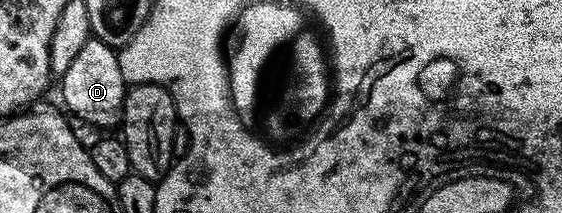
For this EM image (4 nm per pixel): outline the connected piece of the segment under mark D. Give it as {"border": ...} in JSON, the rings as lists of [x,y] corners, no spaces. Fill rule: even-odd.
{"border":[[[91,36],[84,44],[84,48],[80,48],[76,60],[72,60],[68,72],[60,75],[60,82],[62,82],[63,102],[61,105],[73,117],[88,120],[88,124],[96,124],[100,128],[117,127],[121,123],[128,83],[120,72],[120,60],[115,47]]]}

